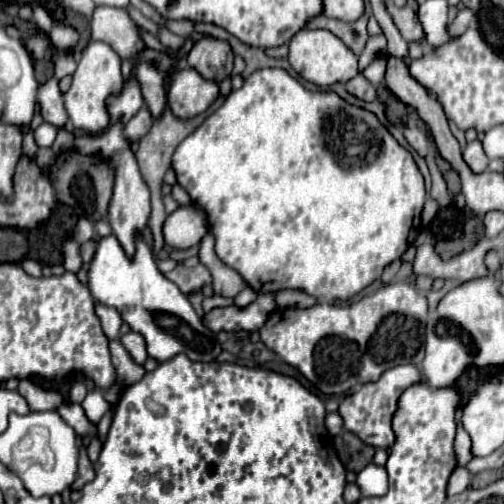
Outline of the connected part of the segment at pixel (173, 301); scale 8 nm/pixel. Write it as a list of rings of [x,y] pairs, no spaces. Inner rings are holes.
[[[115,236],[101,238],[89,266],[91,296],[101,304],[119,310],[121,318],[131,326],[131,330],[145,338],[147,352],[153,360],[165,362],[175,354],[185,354],[195,362],[213,362],[221,354],[217,334],[205,328],[187,296],[159,272],[155,258],[143,240],[137,242],[135,258],[129,260]]]

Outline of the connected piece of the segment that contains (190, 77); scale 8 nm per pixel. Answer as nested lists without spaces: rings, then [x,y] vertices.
[[[171,68],[167,102],[173,116],[181,120],[193,118],[205,112],[215,102],[217,96],[219,96],[219,86],[199,76],[195,68],[185,68],[185,70]]]

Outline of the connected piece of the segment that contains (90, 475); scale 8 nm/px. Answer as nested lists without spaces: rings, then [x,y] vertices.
[[[81,446],[81,448],[79,448],[79,478],[75,480],[75,484],[71,486],[71,490],[81,490],[83,484],[91,482],[93,478],[95,478],[93,464],[91,464],[91,460],[87,458],[87,448]]]

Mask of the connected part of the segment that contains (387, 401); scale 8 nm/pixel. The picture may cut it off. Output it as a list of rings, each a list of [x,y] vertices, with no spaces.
[[[404,364],[383,372],[383,376],[377,382],[363,384],[357,392],[347,396],[339,406],[339,414],[345,422],[345,430],[357,434],[365,444],[371,444],[375,448],[393,446],[395,434],[391,428],[391,416],[397,408],[397,398],[405,388],[409,388],[419,380],[421,380],[421,374],[418,369],[413,364]]]

